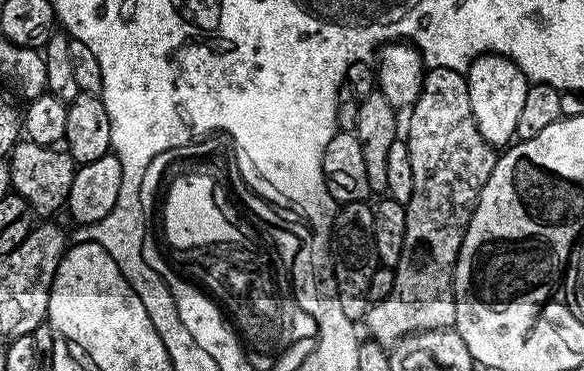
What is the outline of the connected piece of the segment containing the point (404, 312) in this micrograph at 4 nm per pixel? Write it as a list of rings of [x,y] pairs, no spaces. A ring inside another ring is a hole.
[[[432,66],[424,73],[423,87],[419,93],[419,99],[415,101],[415,105],[410,107],[407,118],[407,135],[405,141],[409,148],[409,160],[413,163],[413,196],[409,196],[407,201],[407,215],[405,216],[405,248],[401,252],[401,260],[393,267],[395,271],[395,283],[393,284],[393,292],[389,292],[389,296],[385,300],[374,303],[367,311],[365,319],[365,327],[369,333],[370,341],[379,342],[382,346],[392,347],[402,338],[407,338],[411,334],[420,334],[426,330],[445,330],[454,327],[455,324],[455,265],[459,259],[461,252],[461,244],[465,232],[471,223],[471,217],[475,211],[475,206],[479,202],[481,192],[485,188],[485,184],[489,180],[489,176],[495,167],[497,157],[496,147],[491,146],[485,140],[485,136],[481,136],[481,132],[477,132],[477,124],[473,120],[473,112],[469,104],[469,92],[467,91],[466,77],[460,71],[450,70],[449,68],[441,68],[440,66]]]

